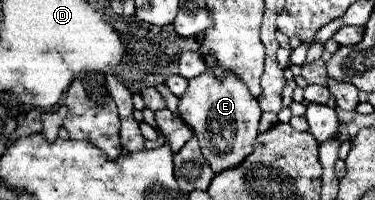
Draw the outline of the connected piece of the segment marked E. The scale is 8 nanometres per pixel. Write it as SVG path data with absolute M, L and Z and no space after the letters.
M207 56L207 72L191 80L187 92L179 98L179 118L193 130L195 138L199 140L201 154L213 174L219 174L237 168L253 152L253 142L259 134L257 126L261 118L261 108L251 92L247 92L245 84L239 84L235 76L227 74L223 82L215 78L211 72L213 66L215 60Z

